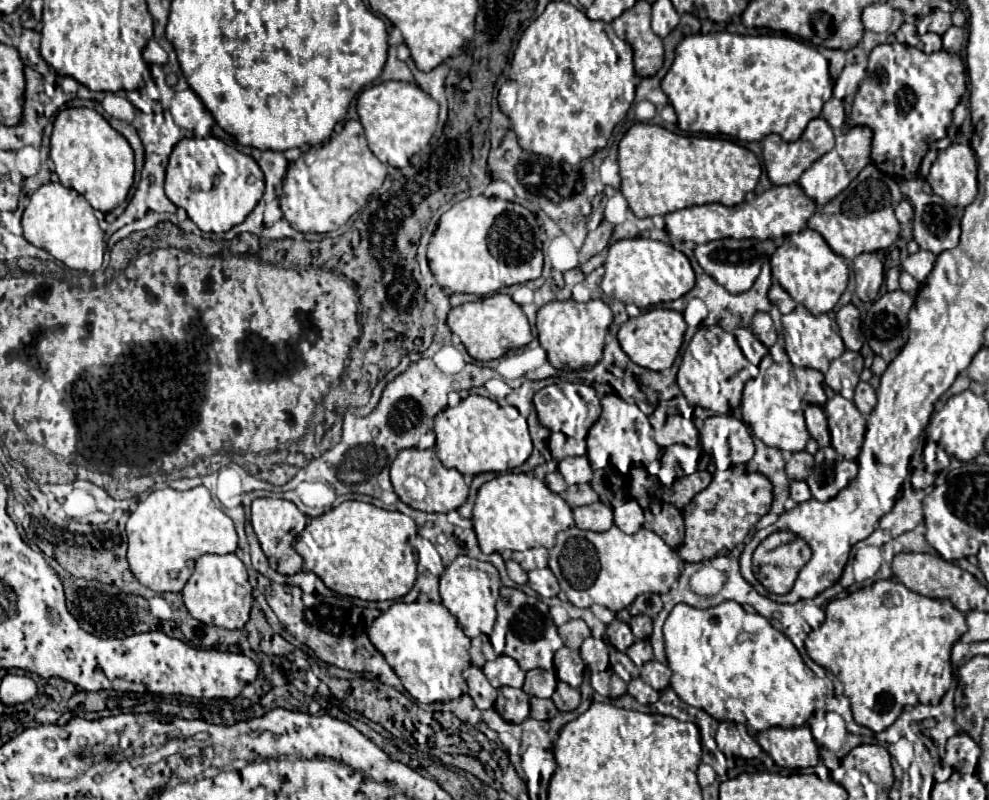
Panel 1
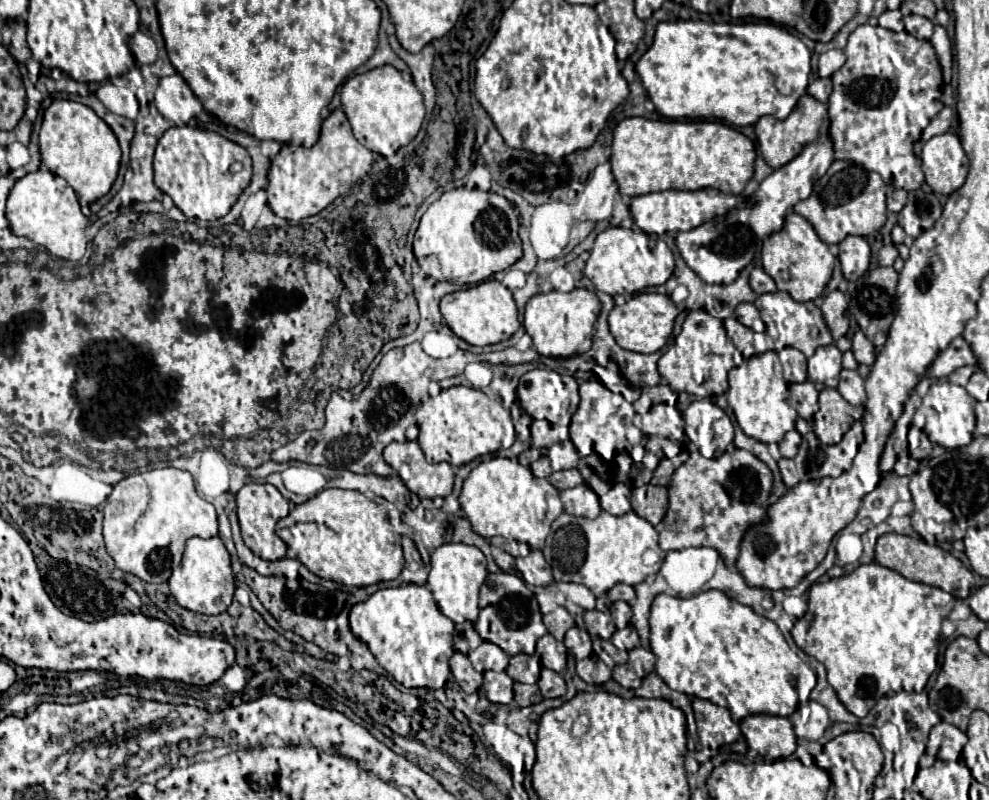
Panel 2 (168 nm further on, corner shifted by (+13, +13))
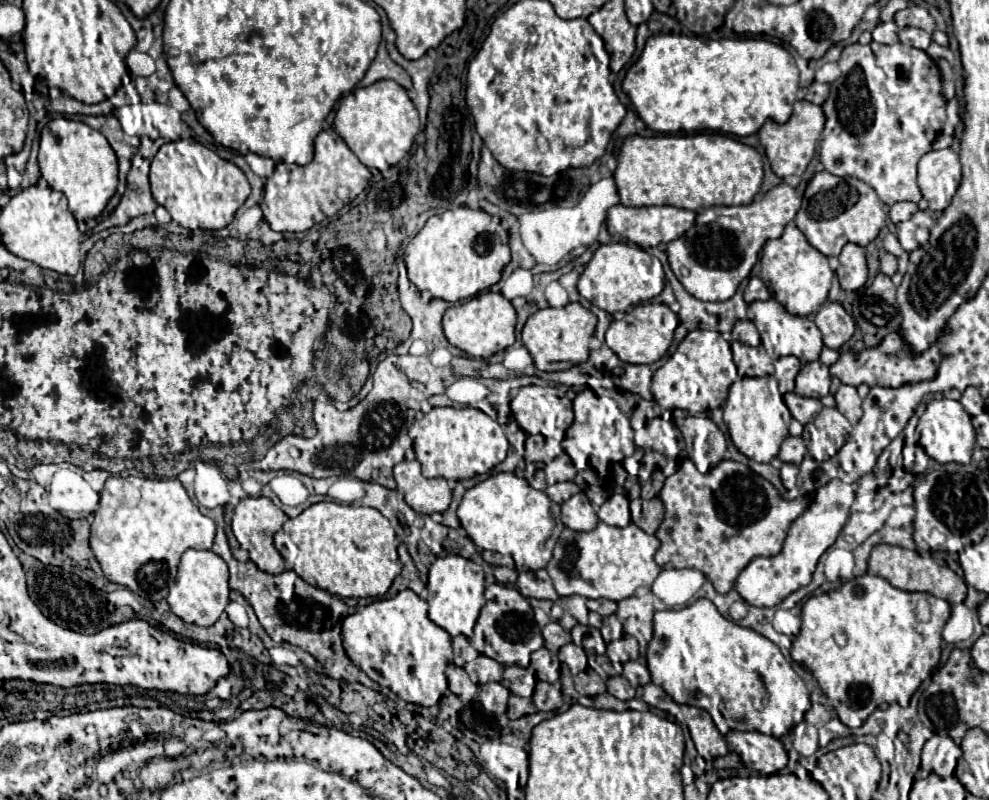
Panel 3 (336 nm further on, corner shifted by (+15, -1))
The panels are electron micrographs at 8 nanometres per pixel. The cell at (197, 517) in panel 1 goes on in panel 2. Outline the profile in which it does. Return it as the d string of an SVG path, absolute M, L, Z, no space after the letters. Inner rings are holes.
M164 467L152 469L146 473L136 473L114 485L112 495L106 499L104 507L104 541L110 557L116 561L116 567L140 577L148 583L168 581L172 569L180 565L180 555L190 537L216 537L218 535L218 517L212 503L202 499L194 489L194 479L188 471Z

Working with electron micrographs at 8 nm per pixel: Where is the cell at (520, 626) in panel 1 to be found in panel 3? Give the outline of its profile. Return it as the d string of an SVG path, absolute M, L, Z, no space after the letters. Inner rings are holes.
M500 583L486 587L484 595L486 595L486 605L480 611L480 617L476 621L474 635L472 635L470 643L482 655L492 657L506 667L510 667L510 665L528 667L530 655L544 645L544 639L542 639L538 623L534 621L530 603L516 589L500 585Z

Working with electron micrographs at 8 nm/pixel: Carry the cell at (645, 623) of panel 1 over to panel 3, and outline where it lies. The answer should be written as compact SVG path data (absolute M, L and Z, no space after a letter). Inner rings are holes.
M615 615L609 616L608 619L604 619L604 625L600 627L600 633L602 633L606 643L619 640L624 634L623 625Z

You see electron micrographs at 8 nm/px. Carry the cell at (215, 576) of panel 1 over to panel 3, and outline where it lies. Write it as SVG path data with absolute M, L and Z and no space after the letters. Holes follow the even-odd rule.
M188 549L182 553L176 585L170 589L166 601L182 621L210 627L218 621L224 607L228 605L228 593L228 565L224 563L224 559L220 559L220 555L216 555L214 551Z

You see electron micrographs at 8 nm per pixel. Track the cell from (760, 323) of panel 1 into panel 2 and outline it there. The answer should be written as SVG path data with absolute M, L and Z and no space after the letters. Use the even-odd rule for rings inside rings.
M742 303L742 305L738 305L734 317L742 325L746 325L748 329L754 329L754 331L760 331L760 333L766 329L764 321L760 319L760 311L758 311L758 307L754 303Z

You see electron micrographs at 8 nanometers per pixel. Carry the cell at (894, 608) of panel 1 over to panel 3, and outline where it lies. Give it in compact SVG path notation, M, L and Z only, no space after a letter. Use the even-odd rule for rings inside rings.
M862 575L840 589L808 597L802 605L802 631L792 643L792 659L796 663L804 663L806 669L812 671L814 679L818 681L824 695L830 699L832 707L836 709L838 717L846 727L860 727L868 715L880 703L900 703L902 707L908 705L914 691L920 683L930 675L930 671L940 661L942 649L942 629L950 617L950 603L938 599L928 593L908 593L902 589L892 587L886 579L876 575ZM926 599L932 609L932 619L928 623L916 621L916 603Z

